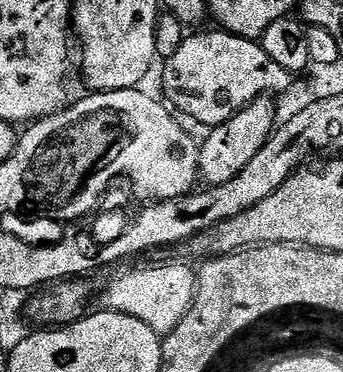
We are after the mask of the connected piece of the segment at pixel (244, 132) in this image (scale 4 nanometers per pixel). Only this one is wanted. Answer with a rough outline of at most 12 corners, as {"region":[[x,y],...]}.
{"region":[[264,95],[212,129],[206,185],[226,184],[269,141],[278,120]]}

